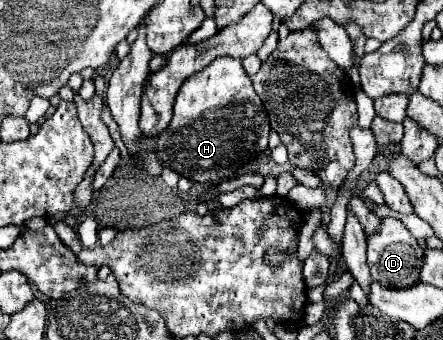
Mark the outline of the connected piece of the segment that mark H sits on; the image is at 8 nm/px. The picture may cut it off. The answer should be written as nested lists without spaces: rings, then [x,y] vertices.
[[[216,58],[210,66],[192,74],[178,90],[172,122],[168,130],[156,138],[156,152],[162,166],[172,168],[178,176],[186,176],[192,182],[200,182],[200,184],[220,182],[226,178],[234,178],[238,166],[252,162],[268,148],[268,132],[270,132],[268,114],[262,106],[262,100],[256,96],[250,78],[242,68],[242,60]]]

